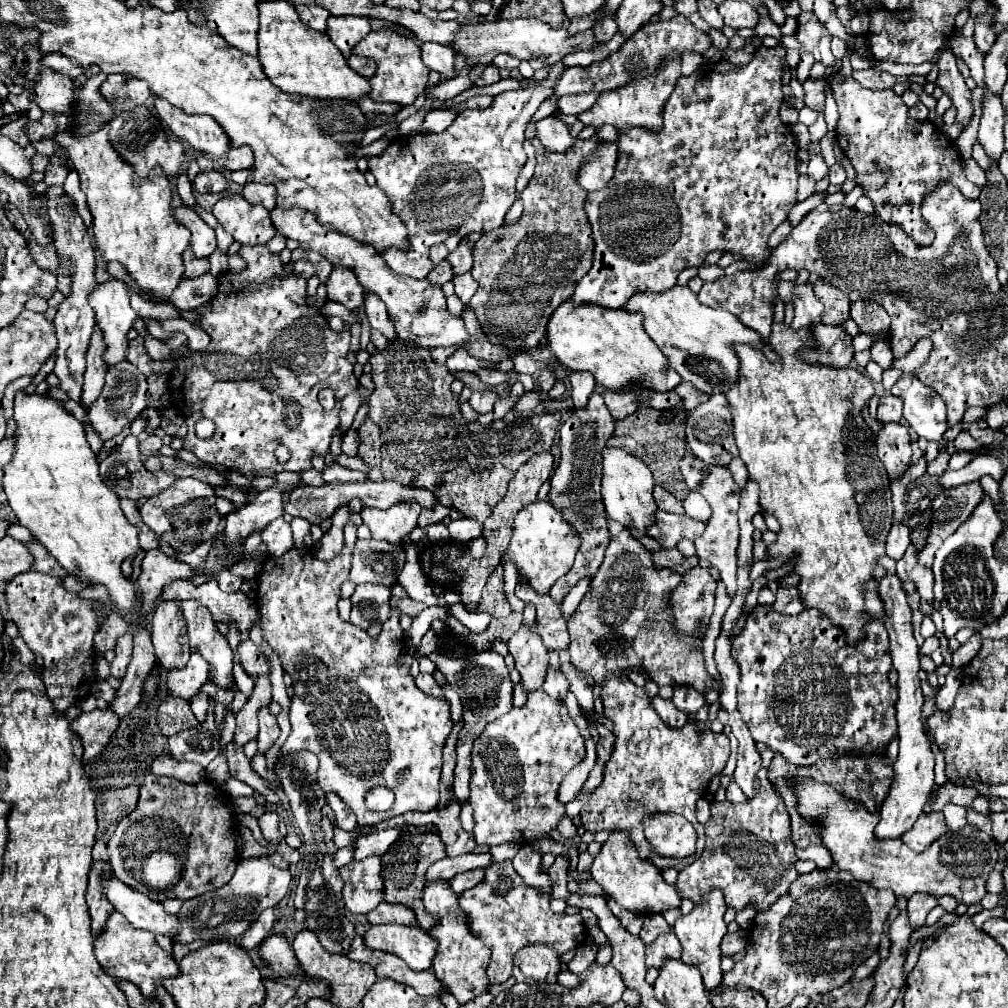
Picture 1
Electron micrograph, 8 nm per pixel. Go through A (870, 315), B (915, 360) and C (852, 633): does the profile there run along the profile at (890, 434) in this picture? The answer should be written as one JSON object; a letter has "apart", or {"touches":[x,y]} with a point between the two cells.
{"A":"apart","B":"apart","C":{"touches":[880,460]}}

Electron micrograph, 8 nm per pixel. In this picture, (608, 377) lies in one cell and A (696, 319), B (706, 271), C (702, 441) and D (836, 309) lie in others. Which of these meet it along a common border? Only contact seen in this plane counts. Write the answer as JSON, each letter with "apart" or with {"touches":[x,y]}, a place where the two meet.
{"A":{"touches":[654,342]},"B":"apart","C":"apart","D":"apart"}

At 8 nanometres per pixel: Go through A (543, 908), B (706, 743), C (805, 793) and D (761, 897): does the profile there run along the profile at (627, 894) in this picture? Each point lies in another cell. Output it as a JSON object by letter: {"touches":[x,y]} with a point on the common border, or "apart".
{"A":"apart","B":{"touches":[637,849]},"C":"apart","D":{"touches":[678,892]}}

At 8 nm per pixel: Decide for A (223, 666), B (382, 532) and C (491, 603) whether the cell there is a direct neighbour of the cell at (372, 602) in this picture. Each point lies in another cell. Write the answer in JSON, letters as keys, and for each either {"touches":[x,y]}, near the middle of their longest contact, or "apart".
{"A":"apart","B":"apart","C":"apart"}

